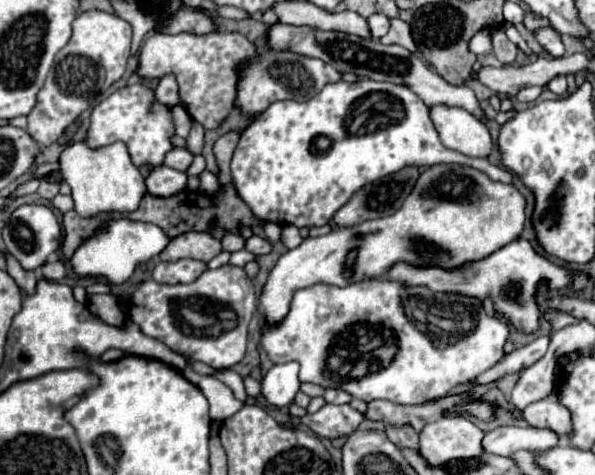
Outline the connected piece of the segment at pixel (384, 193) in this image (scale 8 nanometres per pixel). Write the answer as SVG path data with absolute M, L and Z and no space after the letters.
M404 167L402 171L364 185L356 191L350 201L340 207L332 221L340 227L356 225L368 219L392 215L410 193L418 179L418 167Z

